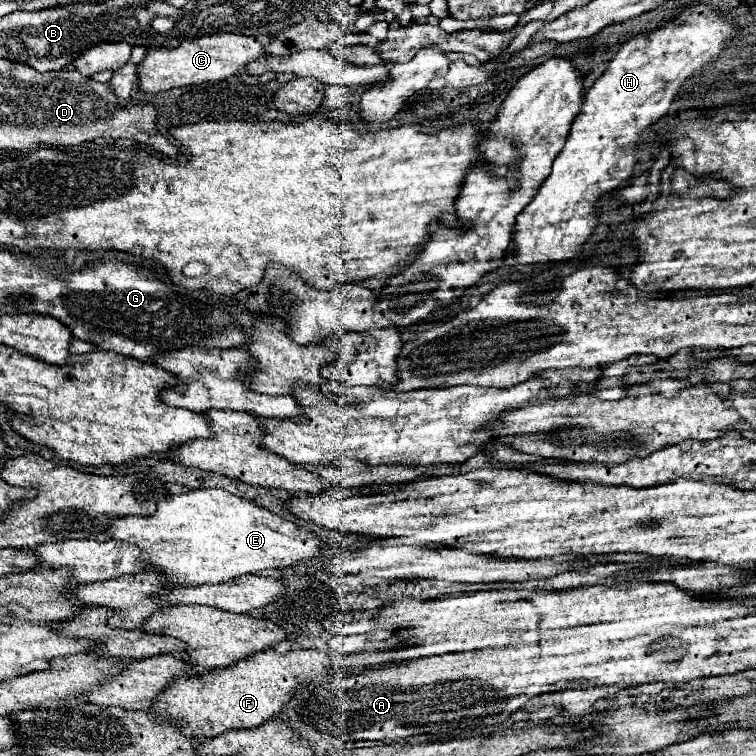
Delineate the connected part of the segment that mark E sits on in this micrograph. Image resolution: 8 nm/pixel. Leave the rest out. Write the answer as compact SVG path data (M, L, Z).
M195 489L189 493L173 495L167 501L159 501L157 513L151 517L121 517L109 525L109 537L137 543L143 549L143 557L155 567L163 569L167 579L179 585L205 585L205 583L227 583L231 579L253 575L269 569L285 569L301 561L323 557L329 551L323 537L311 533L305 527L249 501L237 497L225 489Z

